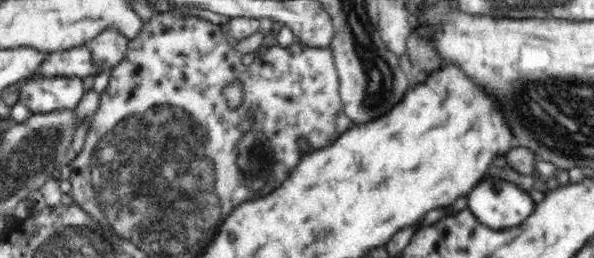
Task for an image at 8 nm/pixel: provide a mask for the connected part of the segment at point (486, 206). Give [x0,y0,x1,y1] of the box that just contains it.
[467,177,536,230]

